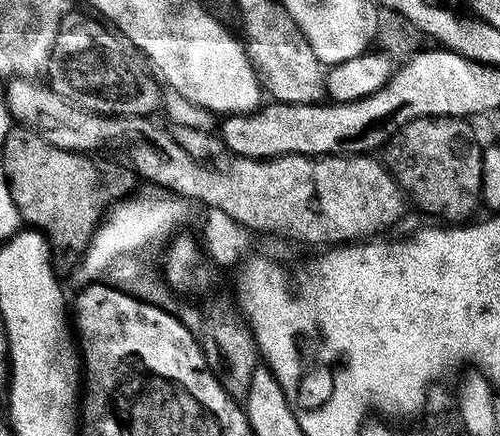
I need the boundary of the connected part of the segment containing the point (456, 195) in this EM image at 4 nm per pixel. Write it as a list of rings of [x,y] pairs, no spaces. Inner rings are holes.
[[[421,117],[415,121],[410,121],[407,125],[401,126],[398,132],[393,134],[385,142],[384,150],[386,149],[386,157],[384,156],[384,164],[391,177],[398,182],[398,186],[401,187],[403,194],[409,195],[414,201],[423,209],[426,213],[431,213],[434,217],[443,217],[443,222],[446,223],[462,223],[474,213],[474,208],[479,208],[481,198],[481,165],[482,165],[482,154],[484,152],[483,146],[478,146],[478,141],[474,138],[474,133],[470,130],[471,122],[461,117]]]

